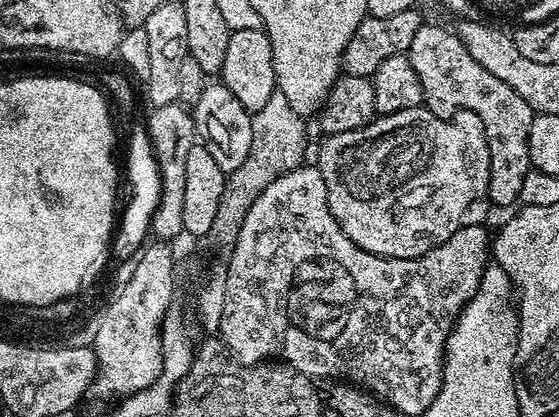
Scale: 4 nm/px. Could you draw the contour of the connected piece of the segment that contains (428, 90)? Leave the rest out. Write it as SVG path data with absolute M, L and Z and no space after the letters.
M424 23L412 39L408 56L420 79L425 108L438 118L449 118L460 110L470 110L480 115L490 152L490 204L494 207L515 204L524 175L528 175L532 168L528 151L528 135L536 116L532 106L524 103L524 99L520 99L520 95L516 95L508 83L484 71L453 28Z

